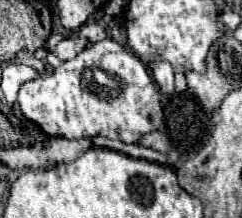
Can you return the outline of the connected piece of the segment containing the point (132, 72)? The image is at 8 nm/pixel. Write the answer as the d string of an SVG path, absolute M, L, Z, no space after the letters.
M110 38L88 46L78 58L62 62L48 78L24 82L18 104L22 114L48 136L62 138L106 136L126 144L140 144L142 136L158 130L164 120L160 88L148 76L146 66L136 54Z

